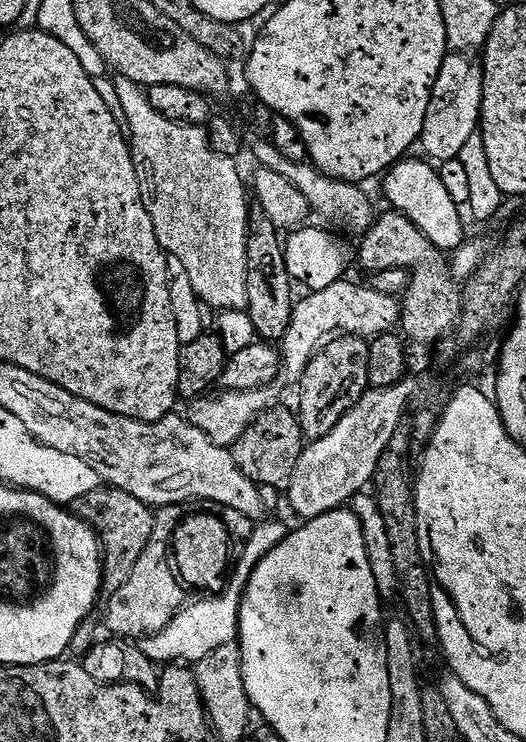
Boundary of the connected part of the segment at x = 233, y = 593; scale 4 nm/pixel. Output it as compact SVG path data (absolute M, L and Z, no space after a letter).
M272 519L257 523L252 530L251 538L243 543L242 554L237 557L233 572L221 596L200 598L200 601L187 603L173 620L162 631L141 639L139 648L144 655L157 664L178 664L184 656L200 656L206 658L219 646L233 643L239 635L239 618L241 599L246 586L252 577L258 562L284 541L288 533L287 526Z

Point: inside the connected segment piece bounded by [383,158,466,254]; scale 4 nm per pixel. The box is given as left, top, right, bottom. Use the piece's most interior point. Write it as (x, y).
(416, 190)

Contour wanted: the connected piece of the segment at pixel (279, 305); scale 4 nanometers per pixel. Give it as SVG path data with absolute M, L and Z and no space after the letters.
M258 207L251 209L248 217L248 277L246 278L246 294L248 295L247 314L254 324L257 337L264 342L280 342L290 330L292 321L292 288L294 281L287 270L284 257L285 241L281 229L266 218L266 214Z

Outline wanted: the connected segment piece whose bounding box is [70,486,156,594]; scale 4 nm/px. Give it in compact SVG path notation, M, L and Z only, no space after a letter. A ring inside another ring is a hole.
M101 486L90 494L82 494L82 498L70 505L70 511L79 520L85 520L99 536L104 561L102 588L105 593L113 594L130 581L130 574L133 573L142 550L146 550L146 542L152 540L155 511L138 498L134 498L134 494L126 494L126 490L111 486Z

